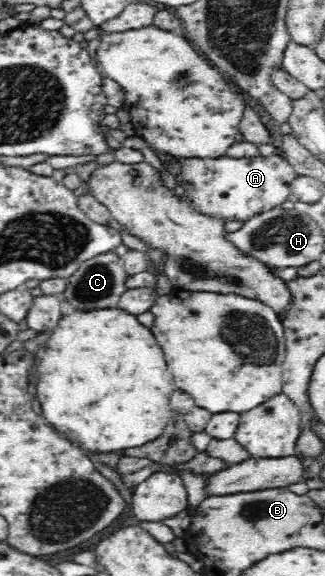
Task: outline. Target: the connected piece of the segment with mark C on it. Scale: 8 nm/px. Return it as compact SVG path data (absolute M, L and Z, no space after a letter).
M113 253L91 258L80 264L68 277L63 278L65 288L59 294L65 304L69 304L77 312L93 312L93 310L115 309L118 298L128 289L124 260Z

